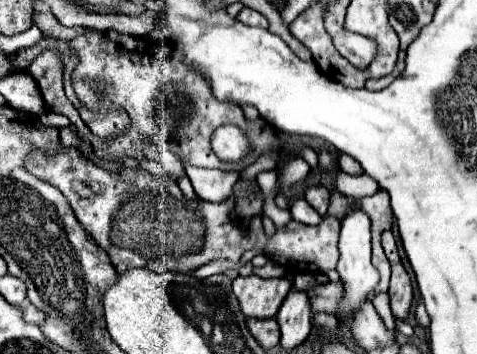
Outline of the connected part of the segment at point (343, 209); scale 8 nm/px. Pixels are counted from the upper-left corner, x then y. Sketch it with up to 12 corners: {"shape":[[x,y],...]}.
{"shape":[[333,192],[327,216],[345,218],[351,210],[349,198]]}

